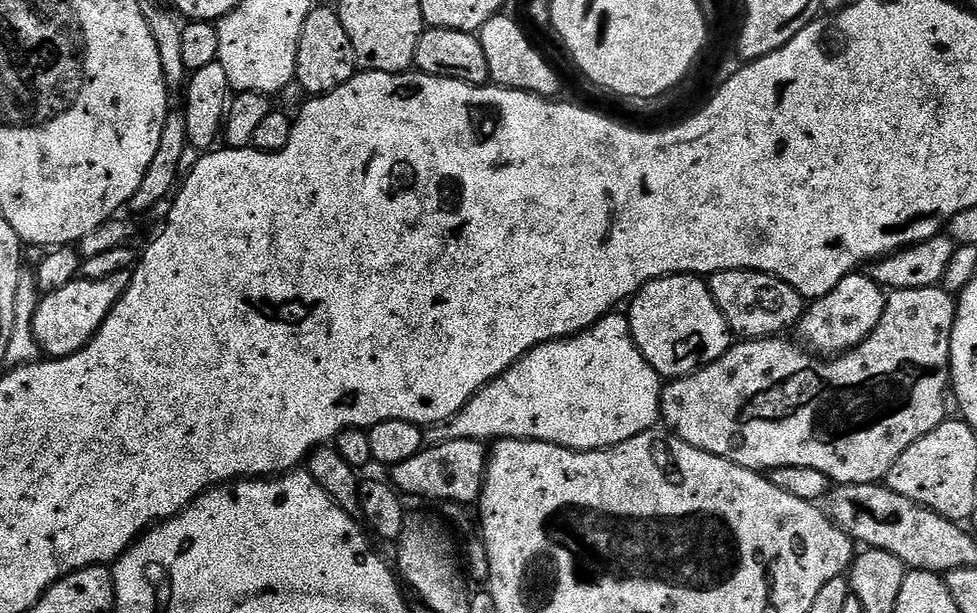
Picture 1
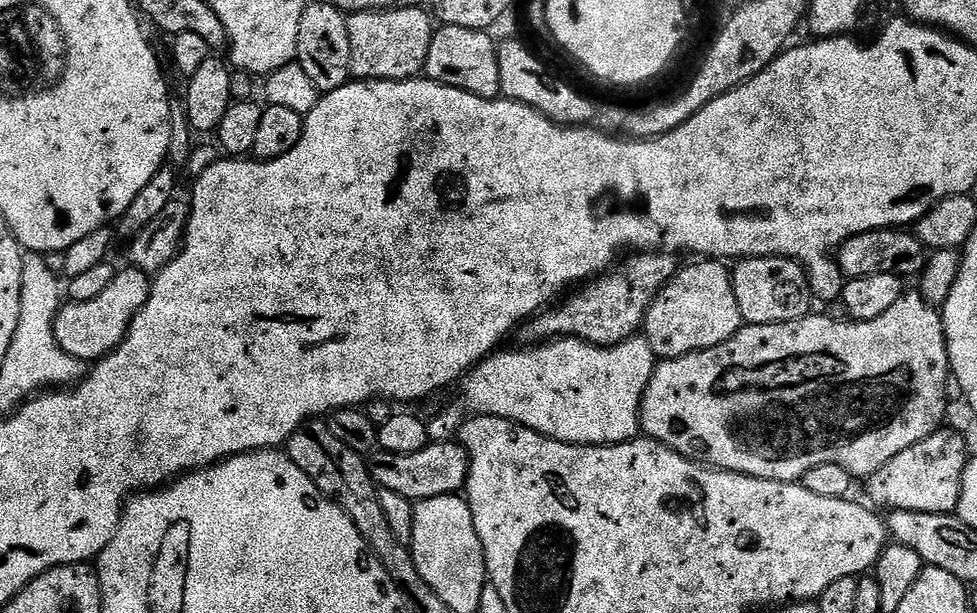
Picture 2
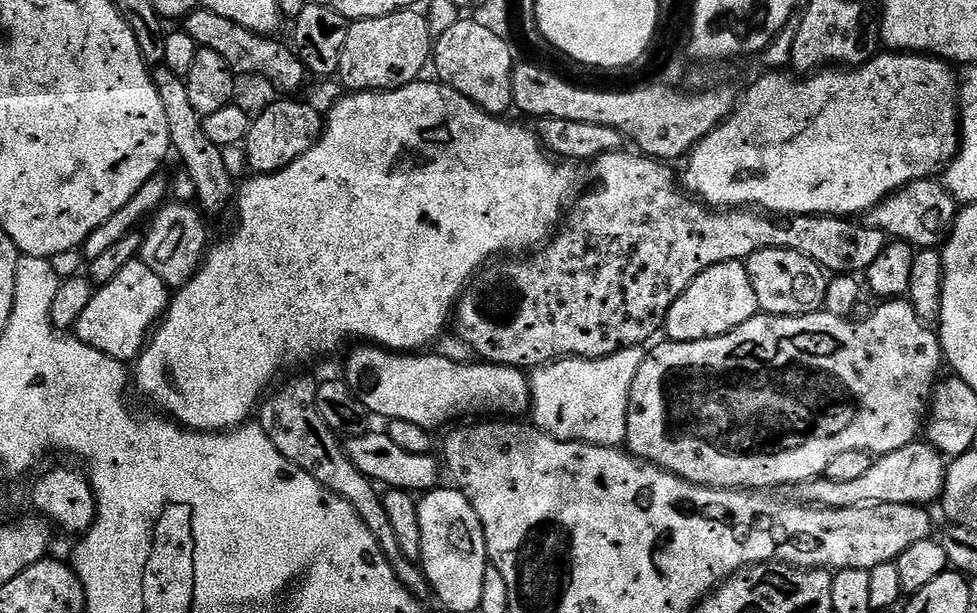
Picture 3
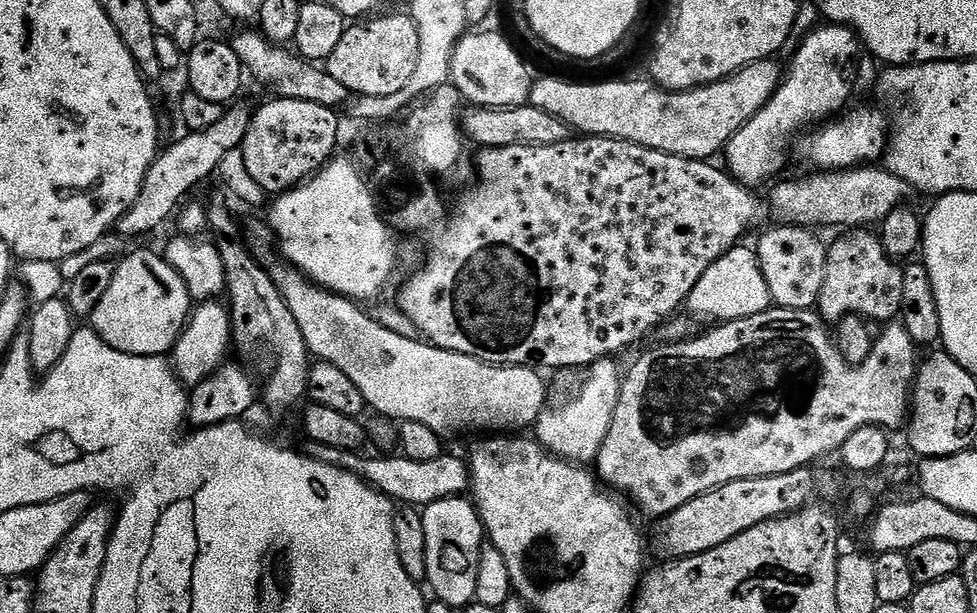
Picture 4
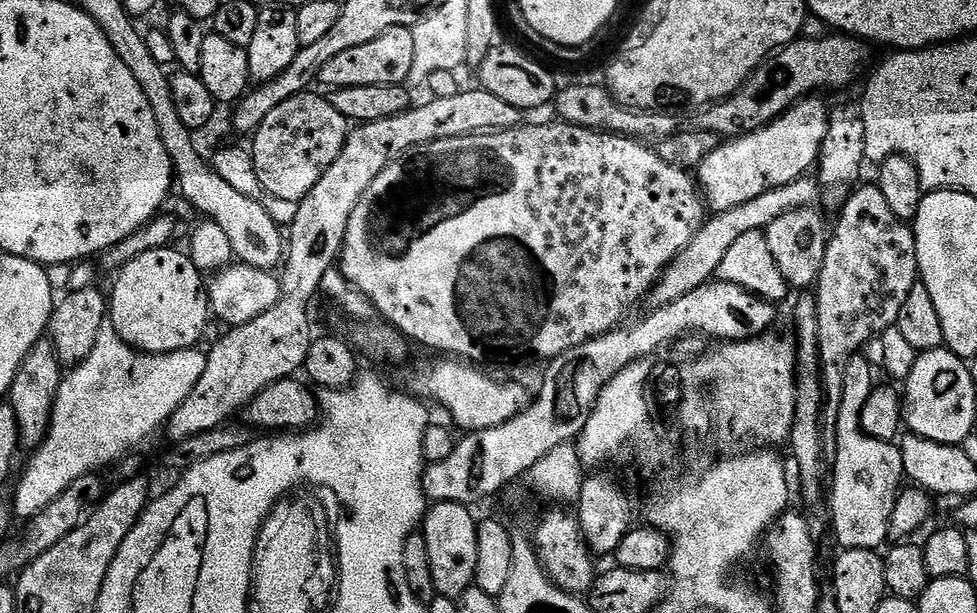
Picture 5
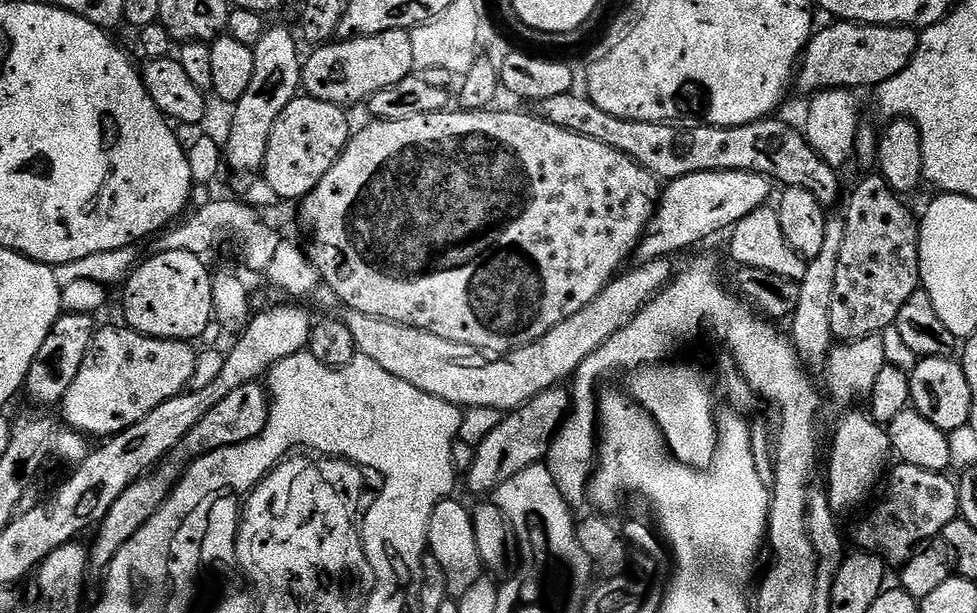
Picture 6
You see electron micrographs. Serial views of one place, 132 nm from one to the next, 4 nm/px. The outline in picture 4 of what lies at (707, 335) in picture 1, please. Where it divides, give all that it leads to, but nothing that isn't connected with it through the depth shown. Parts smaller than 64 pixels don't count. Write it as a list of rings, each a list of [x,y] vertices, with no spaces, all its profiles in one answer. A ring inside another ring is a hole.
[[[737,246],[724,253],[718,262],[714,262],[698,278],[698,286],[690,290],[686,301],[689,308],[700,320],[716,320],[712,322],[727,322],[741,320],[762,314],[773,307],[772,295],[766,286],[766,278],[762,278],[760,263],[755,251],[751,247]]]

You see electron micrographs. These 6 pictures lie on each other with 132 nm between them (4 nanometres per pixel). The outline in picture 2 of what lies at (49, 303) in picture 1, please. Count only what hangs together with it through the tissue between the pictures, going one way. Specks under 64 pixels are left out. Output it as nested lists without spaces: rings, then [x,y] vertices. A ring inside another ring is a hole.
[[[131,266],[121,267],[110,286],[106,286],[98,298],[90,298],[88,302],[65,303],[56,313],[54,338],[58,338],[58,346],[62,346],[66,354],[85,362],[104,359],[123,342],[138,310],[146,306],[151,289],[149,273]]]

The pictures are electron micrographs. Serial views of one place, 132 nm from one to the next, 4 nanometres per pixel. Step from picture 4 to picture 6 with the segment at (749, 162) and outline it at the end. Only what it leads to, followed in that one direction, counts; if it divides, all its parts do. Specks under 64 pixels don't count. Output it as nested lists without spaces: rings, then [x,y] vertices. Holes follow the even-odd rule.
[[[703,172],[702,174],[686,174],[682,178],[671,181],[661,191],[660,203],[657,204],[652,218],[648,222],[648,228],[640,237],[640,243],[636,245],[634,256],[640,264],[648,264],[651,260],[662,260],[675,257],[675,252],[682,252],[686,248],[692,248],[703,240],[711,238],[715,232],[727,233],[735,228],[746,214],[765,207],[769,203],[768,195],[771,194],[774,184],[769,177],[759,176],[753,172]]]

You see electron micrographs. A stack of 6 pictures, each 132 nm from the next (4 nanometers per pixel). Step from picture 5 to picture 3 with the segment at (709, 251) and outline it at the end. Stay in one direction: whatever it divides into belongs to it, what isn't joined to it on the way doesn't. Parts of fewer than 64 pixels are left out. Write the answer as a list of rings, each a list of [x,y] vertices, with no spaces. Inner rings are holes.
[[[939,179],[915,180],[901,188],[882,203],[874,205],[866,213],[866,222],[871,228],[882,230],[885,236],[896,242],[911,244],[913,248],[939,249],[947,241],[956,225],[958,201]]]

